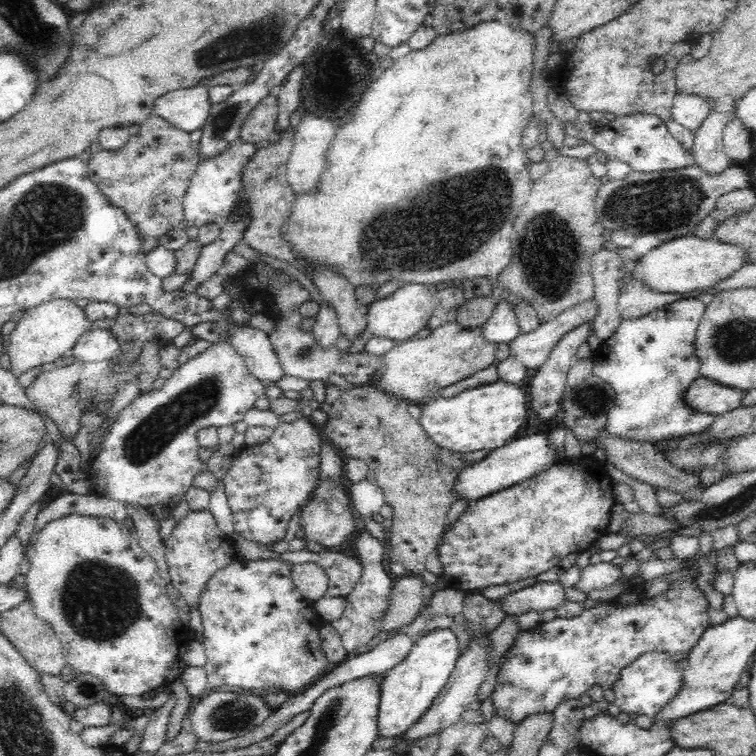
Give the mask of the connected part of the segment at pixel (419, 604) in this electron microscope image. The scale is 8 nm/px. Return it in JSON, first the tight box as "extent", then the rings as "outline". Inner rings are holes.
{"extent":[381,573,426,632],"outline":[[[407,573],[404,576],[393,576],[392,592],[389,597],[389,610],[381,623],[381,632],[406,628],[418,618],[424,604],[422,588],[426,583],[420,575]]]}

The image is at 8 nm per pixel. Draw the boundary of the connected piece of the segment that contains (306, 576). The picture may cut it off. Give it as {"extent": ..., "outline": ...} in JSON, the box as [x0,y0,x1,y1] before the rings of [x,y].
{"extent":[292,561,329,601],"outline":[[[310,561],[293,565],[292,580],[304,598],[317,601],[326,597],[329,580],[324,567]]]}

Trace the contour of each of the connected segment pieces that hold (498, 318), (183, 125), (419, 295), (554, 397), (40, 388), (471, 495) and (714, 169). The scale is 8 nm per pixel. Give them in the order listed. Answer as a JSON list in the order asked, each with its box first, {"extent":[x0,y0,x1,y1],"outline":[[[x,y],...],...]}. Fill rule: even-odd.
[{"extent":[483,300,520,343],"outline":[[[506,300],[497,303],[492,316],[483,324],[484,338],[491,343],[512,342],[520,333],[514,305]]]},{"extent":[153,84,212,133],"outline":[[[198,84],[160,96],[155,100],[153,115],[186,133],[192,133],[204,126],[212,105],[208,87]]]},{"extent":[364,284,436,343],"outline":[[[423,284],[401,285],[394,293],[377,299],[364,309],[367,317],[367,329],[373,336],[384,336],[398,343],[407,341],[427,326],[427,322],[436,306],[434,288]]]},{"extent":[530,322,592,420],"outline":[[[584,322],[580,326],[574,326],[572,330],[568,330],[553,346],[550,356],[540,368],[537,368],[536,374],[532,378],[530,384],[530,408],[538,414],[538,418],[542,420],[550,420],[554,418],[558,412],[561,412],[562,400],[568,390],[567,375],[570,368],[577,362],[576,353],[581,344],[586,342],[588,333],[592,330],[590,322]]]},{"extent":[25,360,84,441],"outline":[[[75,360],[72,364],[62,367],[46,367],[35,380],[25,388],[27,397],[35,408],[46,414],[52,424],[54,432],[62,435],[66,441],[71,441],[80,428],[80,417],[83,415],[80,399],[76,398],[76,384],[82,380],[84,363]]]},{"extent":[455,433,563,503],"outline":[[[537,433],[516,437],[504,446],[493,449],[484,459],[462,468],[455,485],[459,500],[467,499],[469,503],[474,503],[486,496],[511,488],[514,484],[540,475],[540,472],[548,470],[552,464],[563,461],[556,455],[548,438],[550,438],[548,434]]]},{"extent":[690,100,737,175],"outline":[[[717,100],[711,105],[708,116],[701,122],[696,134],[693,134],[693,147],[690,151],[702,170],[715,175],[735,163],[723,149],[723,131],[726,122],[737,118],[737,102]]]}]

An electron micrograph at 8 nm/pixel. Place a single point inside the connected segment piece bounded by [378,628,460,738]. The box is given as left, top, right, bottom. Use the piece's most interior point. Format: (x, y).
(408, 690)

